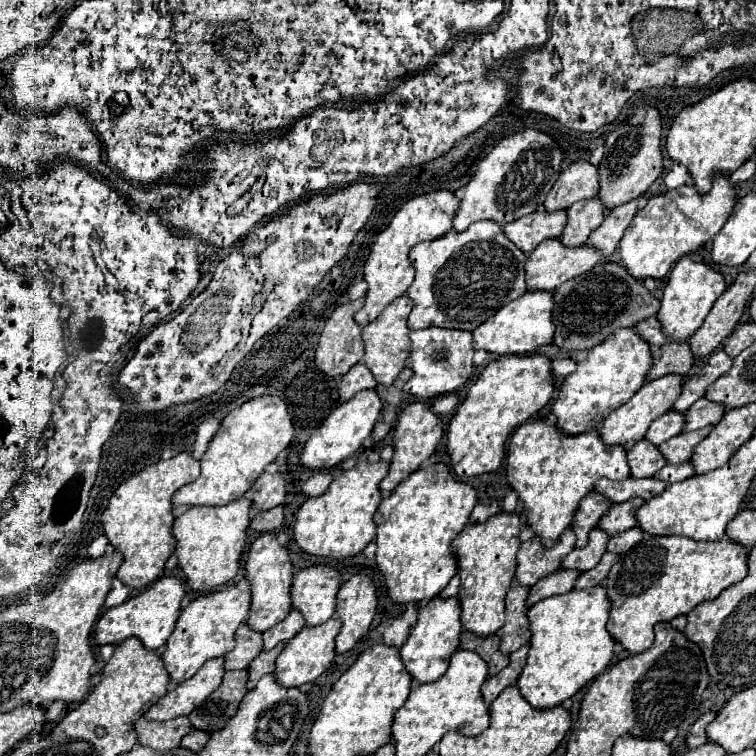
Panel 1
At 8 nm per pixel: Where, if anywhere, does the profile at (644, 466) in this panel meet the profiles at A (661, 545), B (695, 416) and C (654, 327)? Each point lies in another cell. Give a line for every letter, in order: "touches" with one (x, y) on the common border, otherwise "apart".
A: apart
B: apart
C: apart

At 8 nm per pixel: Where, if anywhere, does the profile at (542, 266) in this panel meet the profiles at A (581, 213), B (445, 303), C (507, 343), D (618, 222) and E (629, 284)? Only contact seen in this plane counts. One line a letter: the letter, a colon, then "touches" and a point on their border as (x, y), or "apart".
A: touches (570, 246)
B: touches (524, 272)
C: touches (540, 289)
D: touches (596, 249)
E: touches (578, 275)

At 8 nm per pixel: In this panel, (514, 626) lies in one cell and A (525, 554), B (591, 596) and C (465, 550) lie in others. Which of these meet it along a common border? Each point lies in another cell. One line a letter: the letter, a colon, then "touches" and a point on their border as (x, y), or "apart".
A: touches (522, 585)
B: touches (529, 625)
C: touches (504, 607)

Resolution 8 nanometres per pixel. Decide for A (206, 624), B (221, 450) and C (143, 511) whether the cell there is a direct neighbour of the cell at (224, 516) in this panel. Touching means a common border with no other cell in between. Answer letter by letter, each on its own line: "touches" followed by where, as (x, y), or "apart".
A: touches (216, 588)
B: touches (220, 504)
C: touches (174, 536)

